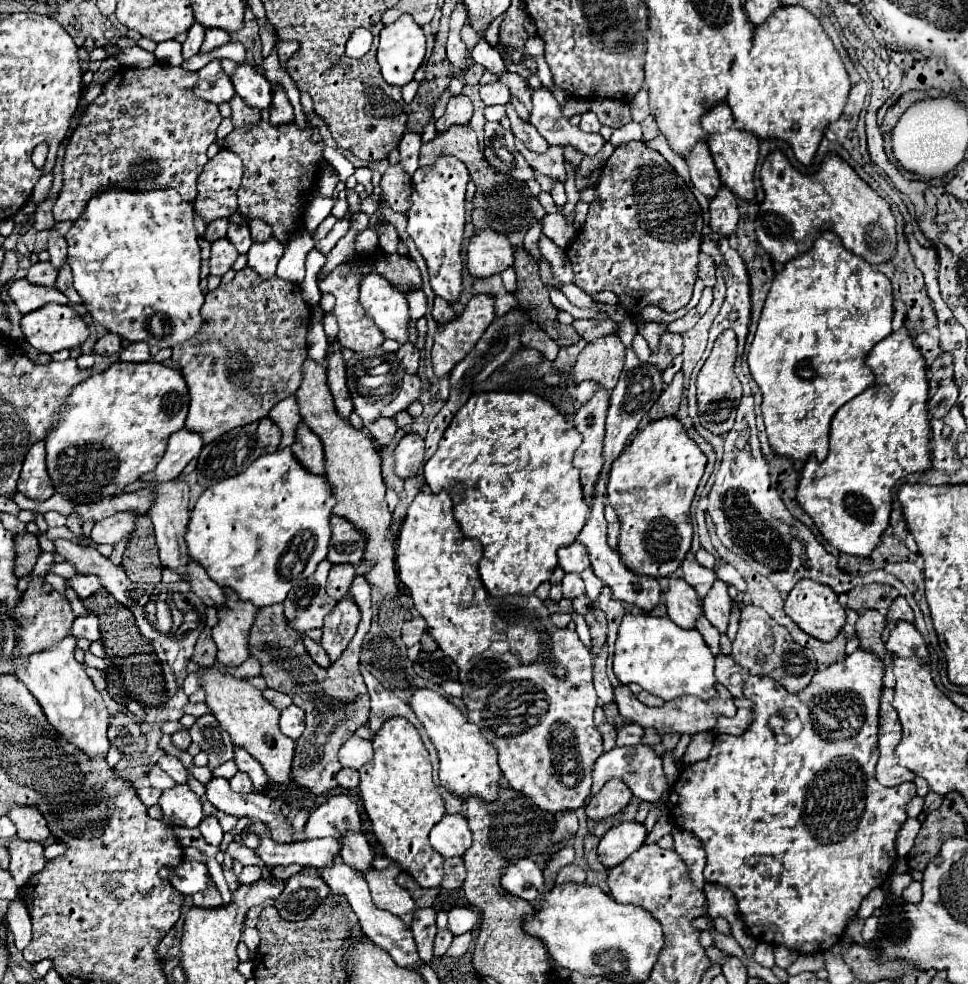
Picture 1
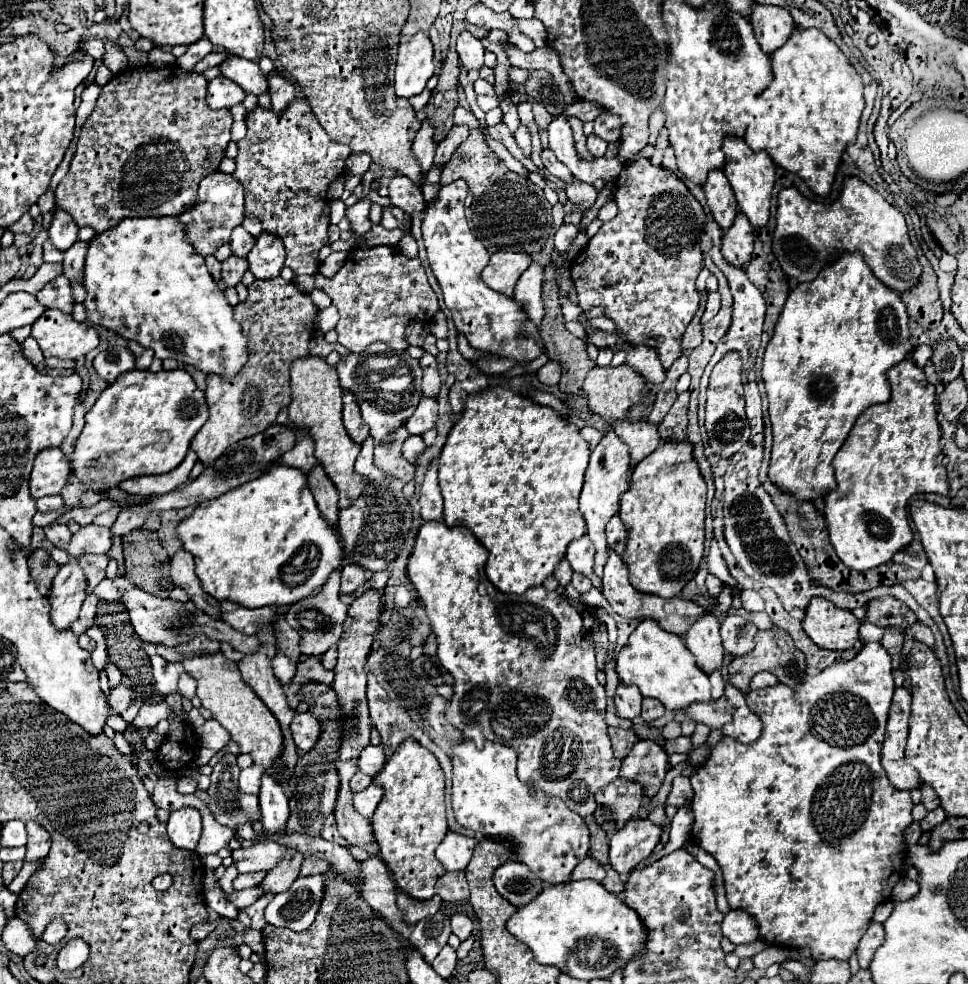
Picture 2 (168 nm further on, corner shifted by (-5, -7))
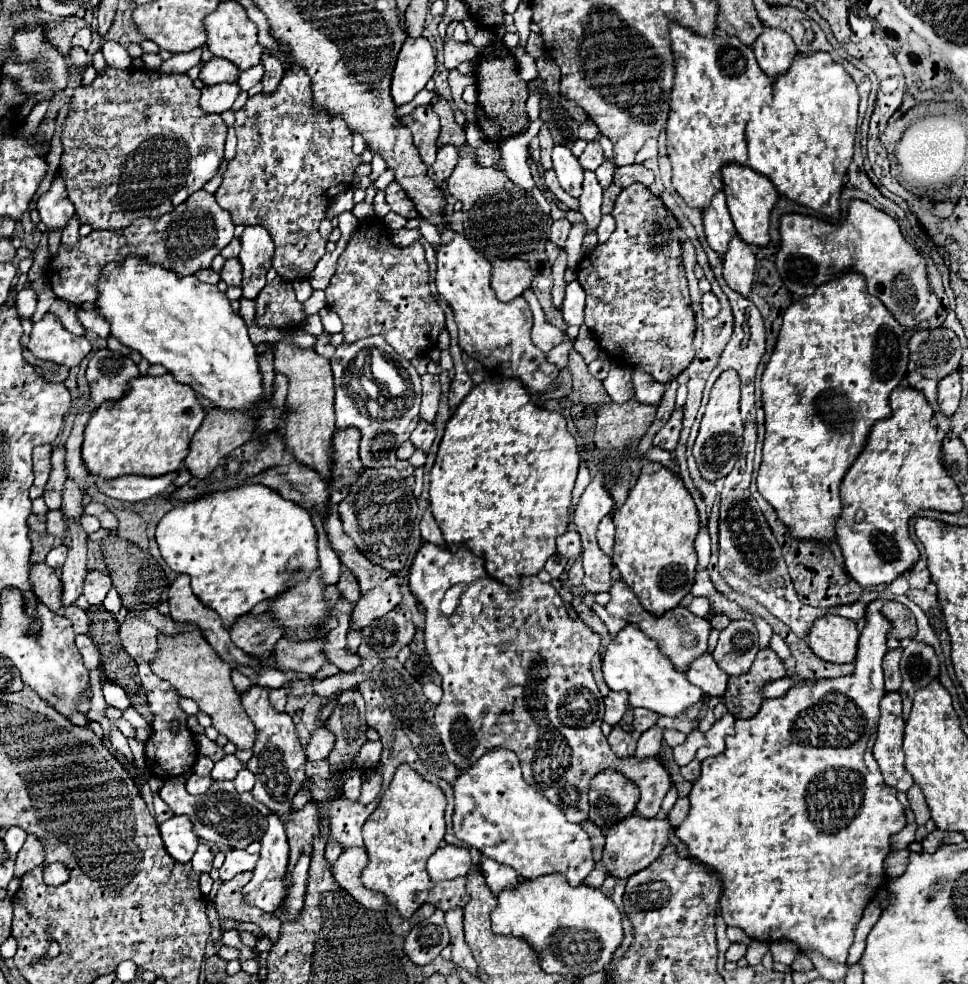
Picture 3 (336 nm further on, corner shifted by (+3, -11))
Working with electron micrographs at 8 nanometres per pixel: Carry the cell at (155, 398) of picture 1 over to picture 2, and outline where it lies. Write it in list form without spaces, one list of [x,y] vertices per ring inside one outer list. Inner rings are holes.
[[[132,370],[110,384],[92,410],[86,414],[86,426],[76,440],[72,452],[72,472],[92,490],[106,492],[116,488],[120,482],[144,476],[144,474],[166,474],[182,464],[192,438],[208,420],[208,404],[202,390],[186,370],[160,370],[156,374],[148,370]]]

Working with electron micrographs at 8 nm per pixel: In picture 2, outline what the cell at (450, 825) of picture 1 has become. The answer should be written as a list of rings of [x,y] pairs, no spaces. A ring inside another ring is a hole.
[[[448,832],[446,838],[436,848],[436,858],[442,862],[444,870],[466,870],[476,840],[470,836],[462,836],[456,832]]]

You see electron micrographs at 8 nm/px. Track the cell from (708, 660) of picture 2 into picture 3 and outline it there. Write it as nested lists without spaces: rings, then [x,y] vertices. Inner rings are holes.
[[[704,652],[702,656],[698,656],[688,666],[686,676],[688,676],[688,680],[694,686],[702,688],[706,694],[710,694],[710,696],[724,696],[728,674],[716,666],[716,660],[712,658],[710,652]]]

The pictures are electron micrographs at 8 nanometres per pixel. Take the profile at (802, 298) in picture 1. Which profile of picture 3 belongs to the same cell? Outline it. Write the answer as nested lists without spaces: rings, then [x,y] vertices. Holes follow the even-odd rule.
[[[846,272],[840,278],[818,286],[812,296],[798,298],[786,308],[784,322],[782,322],[774,352],[766,364],[764,374],[762,374],[762,408],[766,414],[766,438],[764,438],[762,464],[758,470],[756,486],[758,486],[758,492],[772,504],[772,508],[776,508],[780,520],[786,526],[790,526],[790,530],[796,538],[820,540],[824,544],[834,540],[834,520],[836,520],[836,514],[840,514],[840,510],[842,510],[840,494],[838,494],[840,480],[842,480],[844,472],[848,470],[848,464],[852,464],[852,460],[856,460],[856,456],[860,454],[860,448],[864,446],[870,424],[890,416],[888,396],[890,396],[892,388],[896,388],[902,382],[902,378],[906,376],[906,364],[908,364],[908,342],[904,336],[904,328],[900,326],[900,322],[888,312],[888,308],[878,298],[868,294],[866,278],[860,272]]]

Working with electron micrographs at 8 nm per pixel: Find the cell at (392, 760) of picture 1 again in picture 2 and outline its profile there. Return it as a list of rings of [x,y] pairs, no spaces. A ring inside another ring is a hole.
[[[412,738],[400,744],[382,772],[374,778],[376,784],[384,786],[384,798],[372,818],[380,858],[392,872],[396,886],[414,900],[432,898],[436,894],[434,884],[444,874],[442,864],[434,856],[436,846],[448,832],[444,780],[446,778],[436,756]]]

